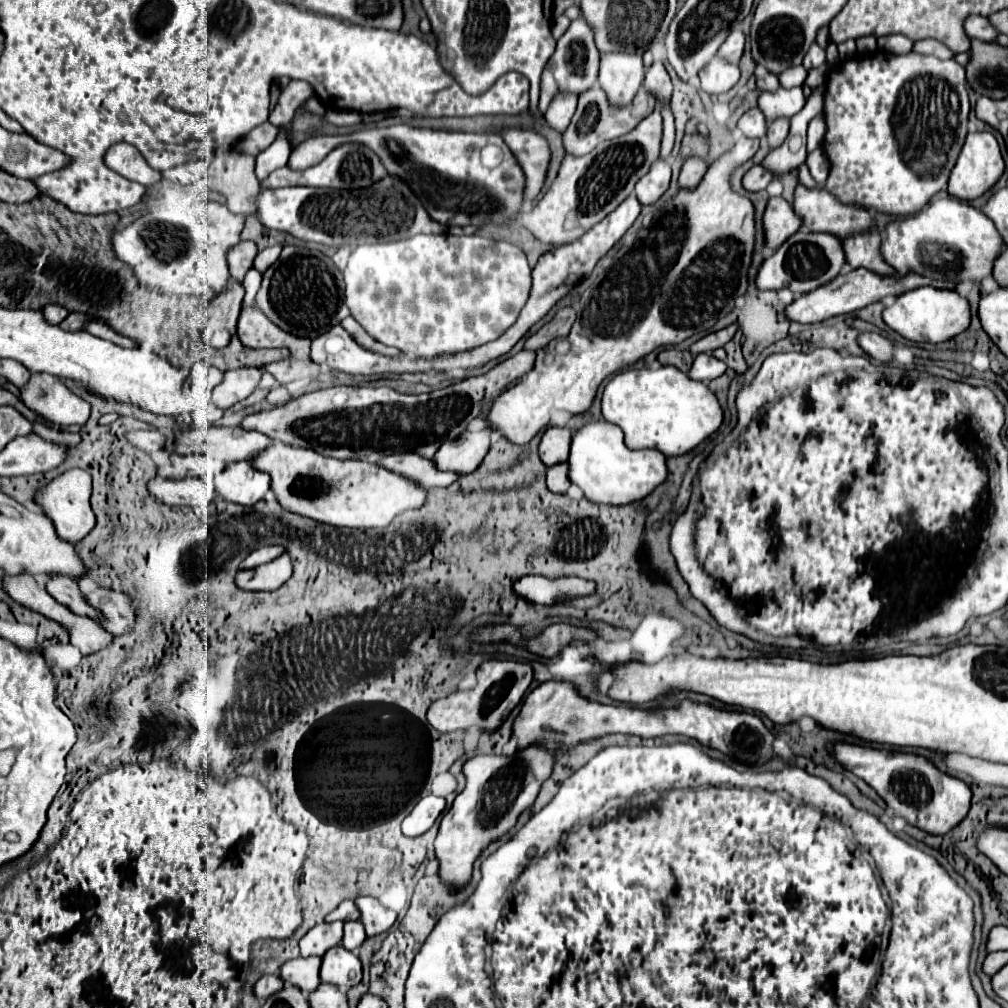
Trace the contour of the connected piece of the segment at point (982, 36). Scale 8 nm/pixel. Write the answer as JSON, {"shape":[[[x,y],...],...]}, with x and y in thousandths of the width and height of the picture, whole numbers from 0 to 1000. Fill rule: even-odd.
{"shape":[[[960,15],[956,19],[956,31],[960,37],[972,39],[972,41],[986,41],[986,37],[990,35],[990,31],[974,15]]]}

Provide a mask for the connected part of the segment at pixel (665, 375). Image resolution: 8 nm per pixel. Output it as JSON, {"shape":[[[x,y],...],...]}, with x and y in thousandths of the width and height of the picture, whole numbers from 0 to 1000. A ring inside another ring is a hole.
{"shape":[[[671,364],[619,366],[607,374],[599,386],[597,412],[603,420],[619,428],[625,445],[653,445],[661,453],[673,453],[712,428],[718,408],[710,392],[694,378],[687,378]]]}

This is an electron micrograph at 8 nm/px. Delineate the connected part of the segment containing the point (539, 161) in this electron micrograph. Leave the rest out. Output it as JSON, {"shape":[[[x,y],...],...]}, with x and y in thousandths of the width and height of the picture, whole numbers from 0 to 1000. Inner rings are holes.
{"shape":[[[514,126],[498,128],[496,136],[512,154],[522,174],[522,201],[526,201],[540,186],[540,178],[546,164],[544,140],[540,134],[534,134],[532,128],[514,128]]]}

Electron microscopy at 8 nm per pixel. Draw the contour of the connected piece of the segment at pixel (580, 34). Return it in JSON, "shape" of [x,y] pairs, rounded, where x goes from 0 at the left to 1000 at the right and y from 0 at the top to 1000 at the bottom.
{"shape":[[[575,17],[569,19],[563,27],[563,31],[554,39],[552,51],[546,57],[540,72],[538,72],[538,82],[536,82],[536,110],[542,112],[546,100],[554,92],[569,92],[575,94],[583,90],[593,76],[593,49],[589,47],[589,35],[583,27],[583,23]]]}

